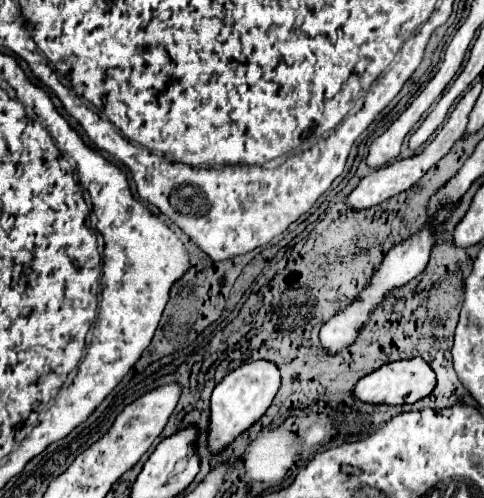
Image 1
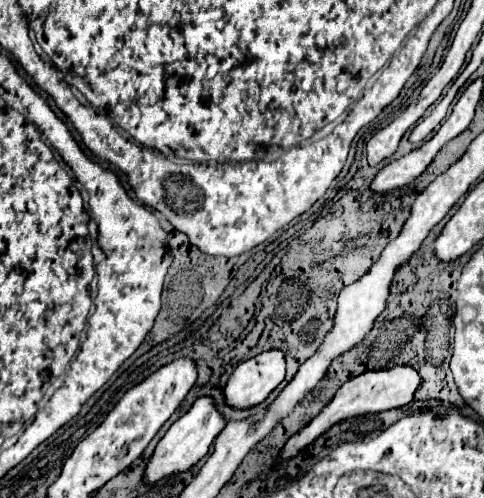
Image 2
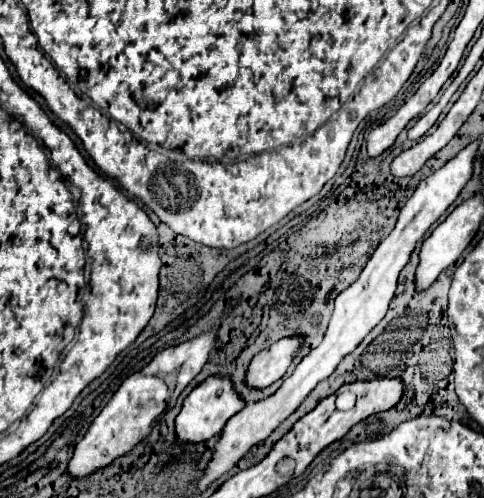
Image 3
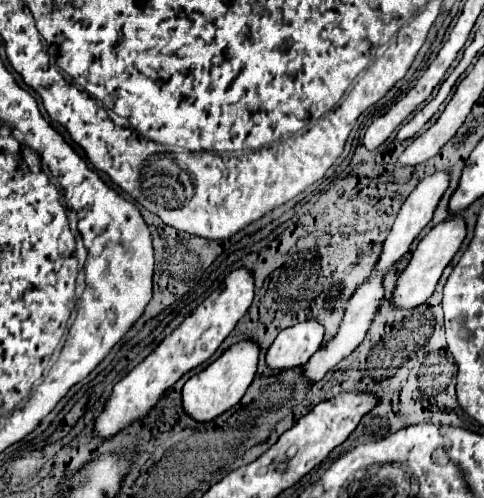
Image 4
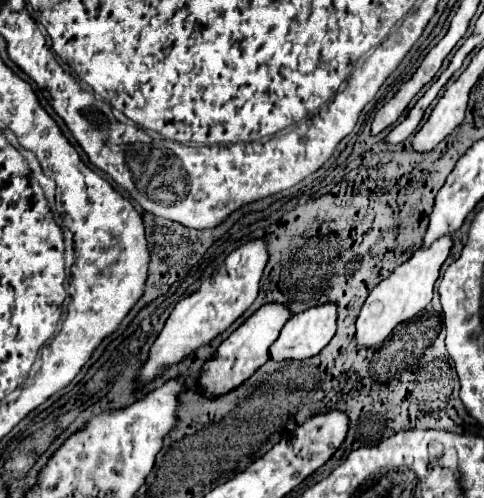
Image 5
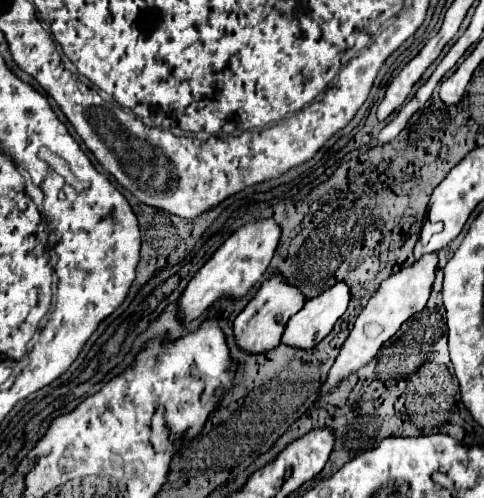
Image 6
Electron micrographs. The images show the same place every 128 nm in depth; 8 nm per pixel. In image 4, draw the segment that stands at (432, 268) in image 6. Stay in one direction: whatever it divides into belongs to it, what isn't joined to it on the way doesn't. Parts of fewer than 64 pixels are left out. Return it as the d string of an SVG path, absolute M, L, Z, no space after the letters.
M462 216L448 218L448 220L440 222L438 226L434 226L420 240L418 248L412 254L412 260L410 260L408 268L398 276L398 284L396 284L396 290L394 290L394 306L404 308L404 310L412 310L412 308L420 306L422 302L426 302L432 296L444 268L450 264L454 254L460 250L464 238L466 238L466 220Z

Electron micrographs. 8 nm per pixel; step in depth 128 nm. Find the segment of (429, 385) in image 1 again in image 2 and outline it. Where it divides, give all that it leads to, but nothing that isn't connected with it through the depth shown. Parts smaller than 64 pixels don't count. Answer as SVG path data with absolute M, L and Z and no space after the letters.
M396 364L396 366L390 366L390 368L384 368L384 370L370 370L370 372L364 372L352 380L348 380L346 384L340 386L340 390L336 392L334 400L304 428L300 430L298 434L294 434L280 458L282 460L288 460L292 456L296 456L298 452L302 452L308 444L312 444L320 434L324 434L328 428L332 428L336 422L344 420L344 418L350 418L350 416L360 416L360 414L368 414L368 412L382 412L382 410L390 410L390 408L400 408L400 406L406 406L412 402L414 398L414 392L418 390L418 386L422 384L422 378L418 376L418 372L408 366L408 364Z

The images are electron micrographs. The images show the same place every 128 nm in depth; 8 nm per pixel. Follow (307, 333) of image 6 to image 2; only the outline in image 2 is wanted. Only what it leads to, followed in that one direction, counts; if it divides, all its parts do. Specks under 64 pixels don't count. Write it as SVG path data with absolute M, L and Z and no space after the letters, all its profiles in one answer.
M280 350L262 352L230 374L224 386L224 402L236 410L248 410L262 404L270 392L284 380L284 354Z

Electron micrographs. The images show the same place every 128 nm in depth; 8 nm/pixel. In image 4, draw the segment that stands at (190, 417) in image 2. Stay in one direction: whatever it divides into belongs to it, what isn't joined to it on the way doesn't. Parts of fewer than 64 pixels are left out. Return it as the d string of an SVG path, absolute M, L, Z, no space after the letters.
M242 340L242 342L234 344L216 362L206 366L202 372L192 376L184 384L184 388L182 388L184 412L188 416L192 416L192 420L212 422L216 416L230 410L232 406L236 406L242 400L242 396L246 394L250 382L254 380L256 364L258 364L258 346L254 342Z

